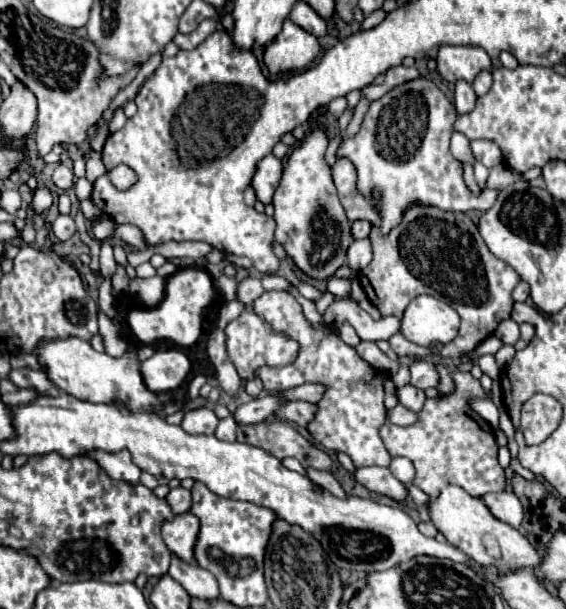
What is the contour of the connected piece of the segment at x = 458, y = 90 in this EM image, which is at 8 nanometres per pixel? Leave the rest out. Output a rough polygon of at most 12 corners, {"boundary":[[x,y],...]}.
{"boundary":[[455,83],[457,113],[473,111],[477,95],[471,83]]}

